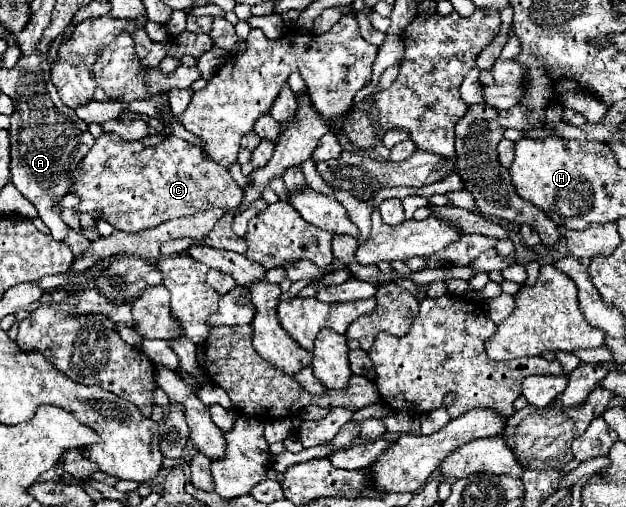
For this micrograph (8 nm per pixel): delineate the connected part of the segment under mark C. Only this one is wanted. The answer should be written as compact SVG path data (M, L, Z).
M102 133L94 141L88 155L72 171L72 183L68 193L80 199L80 205L74 209L78 215L90 213L94 219L102 217L114 229L120 229L126 233L138 233L144 229L152 229L168 219L194 215L196 211L204 211L212 207L236 209L236 205L240 205L242 201L244 191L222 165L208 159L200 147L184 139L168 137L160 145L146 147L142 141L124 141L116 133Z

